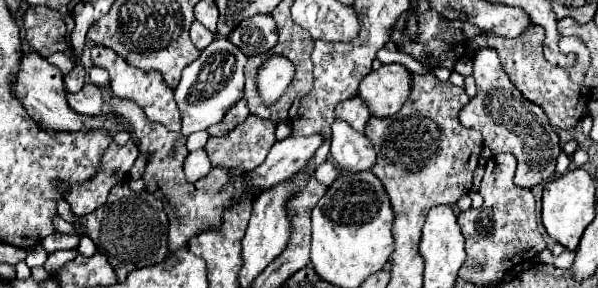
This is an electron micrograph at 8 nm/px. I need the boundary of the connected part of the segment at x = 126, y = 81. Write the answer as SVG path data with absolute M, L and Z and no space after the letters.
M105 47L91 49L91 59L93 59L93 65L109 71L109 85L111 85L111 91L113 91L115 97L129 99L129 101L137 103L145 111L145 115L151 123L161 123L169 131L181 129L181 115L179 115L179 109L175 105L175 99L173 99L173 89L169 89L165 85L163 75L159 71L141 71L141 69L129 65L113 49L105 49Z

